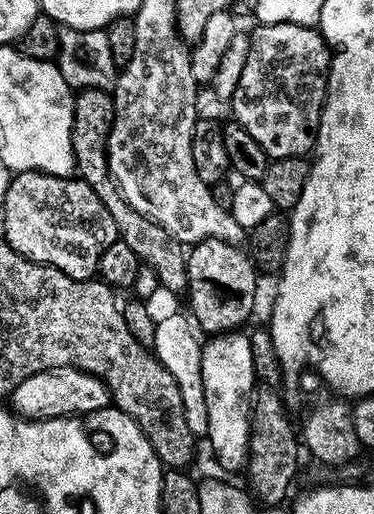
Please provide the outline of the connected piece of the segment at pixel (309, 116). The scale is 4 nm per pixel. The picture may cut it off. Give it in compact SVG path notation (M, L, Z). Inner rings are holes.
M259 23L255 32L250 32L249 57L245 57L245 69L241 69L241 81L231 95L229 106L234 122L240 123L265 149L271 159L284 159L290 155L302 156L303 138L307 131L314 132L319 125L319 115L323 112L323 102L327 96L327 70L331 67L332 50L315 27L296 23Z

